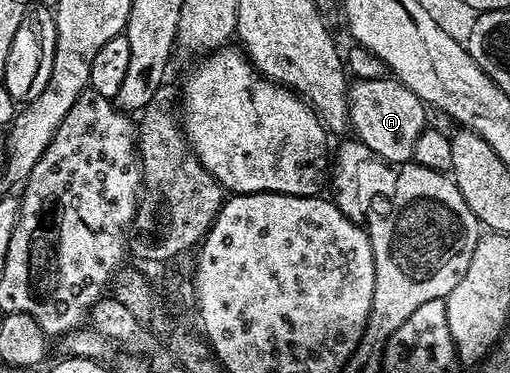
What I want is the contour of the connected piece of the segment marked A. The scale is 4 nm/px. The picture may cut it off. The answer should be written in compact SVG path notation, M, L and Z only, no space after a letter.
M385 75L371 80L355 79L349 85L346 104L350 108L349 127L352 132L354 128L353 135L368 150L391 166L401 166L413 161L416 138L420 138L422 129L428 124L428 108L421 98L408 90L408 86Z

